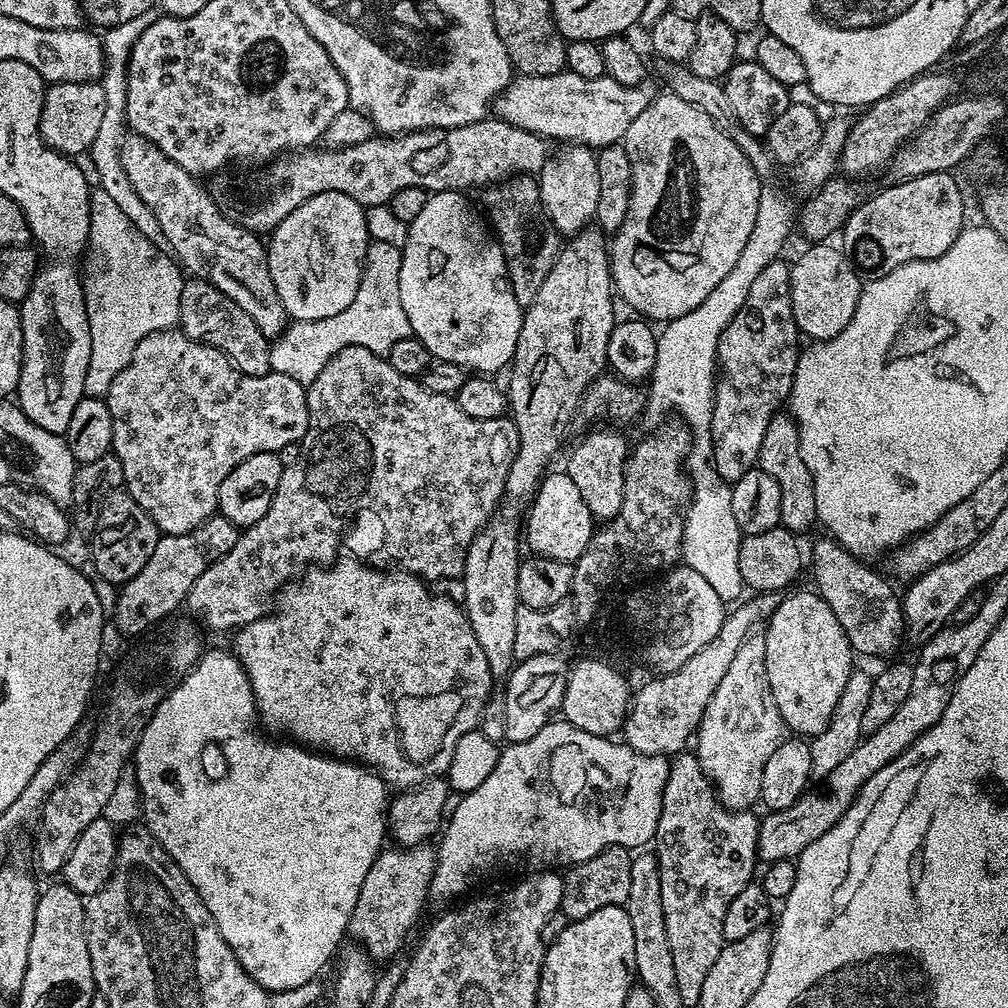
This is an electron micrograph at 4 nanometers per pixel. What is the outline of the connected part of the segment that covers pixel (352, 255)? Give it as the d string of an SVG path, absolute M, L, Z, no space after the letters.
M323 192L298 206L278 227L272 229L266 244L268 253L268 269L274 282L274 290L278 290L278 298L288 311L292 320L330 320L342 314L350 302L354 302L354 294L358 294L360 279L364 273L364 255L370 243L366 230L366 208L354 198L341 192Z

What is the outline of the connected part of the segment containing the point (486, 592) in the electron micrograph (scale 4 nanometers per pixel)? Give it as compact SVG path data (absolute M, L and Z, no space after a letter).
M500 519L489 520L474 542L470 542L462 577L462 607L468 613L474 638L478 638L478 646L482 646L486 662L490 662L490 670L496 678L507 677L514 667L514 614L521 607L518 598L518 566L522 559L522 540L516 537L516 528L510 521Z

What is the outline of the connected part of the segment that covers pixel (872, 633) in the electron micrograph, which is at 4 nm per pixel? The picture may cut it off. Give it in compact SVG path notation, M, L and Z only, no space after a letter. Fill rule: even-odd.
M823 538L812 544L812 576L816 579L815 591L819 592L821 598L834 610L834 618L846 630L846 638L850 642L853 653L864 656L888 656L900 644L900 636L905 635L904 609L901 597L895 592L878 573L872 568L867 568L865 561L859 556L853 556L847 552L837 540Z

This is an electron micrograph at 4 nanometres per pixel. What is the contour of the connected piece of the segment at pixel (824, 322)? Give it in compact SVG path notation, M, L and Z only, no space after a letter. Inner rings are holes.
M828 242L813 243L790 264L792 317L797 329L812 342L829 340L846 330L850 318L854 318L862 287L861 273L853 268L839 247L830 245Z

